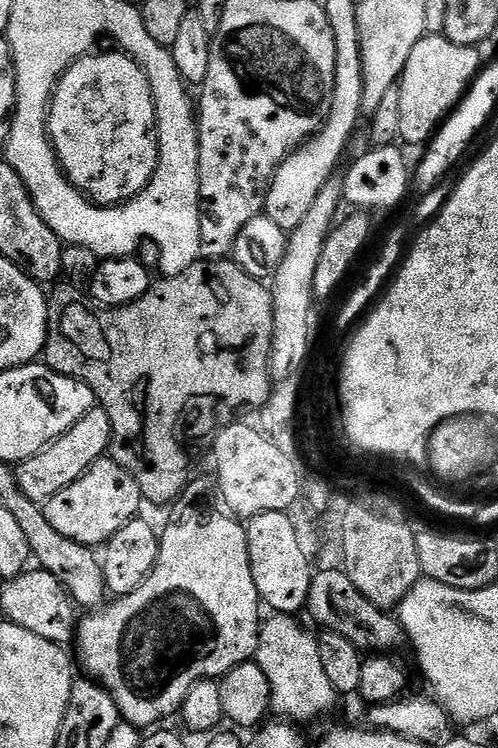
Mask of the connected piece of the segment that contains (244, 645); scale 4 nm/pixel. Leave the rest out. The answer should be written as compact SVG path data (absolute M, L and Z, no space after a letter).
M193 478L188 481L182 493L183 503L186 502L188 505L177 514L176 521L168 529L163 529L160 532L160 557L154 566L154 570L146 578L146 582L142 582L142 586L138 590L134 590L134 594L126 594L125 596L113 599L111 601L112 605L109 603L99 610L89 611L85 615L88 617L85 620L83 617L78 624L74 648L80 651L80 664L88 671L85 673L91 679L103 684L107 688L108 693L111 694L118 706L123 723L133 724L135 728L141 730L151 729L153 726L156 726L151 726L151 724L156 724L159 720L164 720L167 716L174 715L175 712L177 715L184 707L186 694L190 694L190 690L199 680L216 680L227 674L234 666L249 663L255 657L256 651L259 648L260 629L262 625L260 608L262 609L262 601L258 594L258 586L254 586L254 574L250 570L248 530L237 517L229 514L227 511L221 510L221 512L215 512L212 508L199 508L196 505L211 488L213 491L213 481L209 480Z

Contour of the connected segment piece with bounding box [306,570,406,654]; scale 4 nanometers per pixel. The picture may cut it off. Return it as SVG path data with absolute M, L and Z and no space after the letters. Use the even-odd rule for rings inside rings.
M343 570L317 571L313 575L306 608L309 613L312 611L321 629L342 634L342 638L350 638L350 642L354 642L361 653L392 654L395 648L405 647L406 637L399 619L391 611L381 610L377 604L367 600Z

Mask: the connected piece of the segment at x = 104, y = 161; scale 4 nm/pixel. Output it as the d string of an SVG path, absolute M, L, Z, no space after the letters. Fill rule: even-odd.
M123 50L115 51L104 52L101 56L89 54L75 60L56 83L56 92L52 96L52 106L48 110L48 136L52 139L52 149L56 151L64 175L67 176L69 182L78 191L84 193L96 205L121 205L134 199L154 178L156 167L159 164L159 130L156 126L155 102L152 87L150 86L150 78L146 78L140 63L133 60L127 52Z

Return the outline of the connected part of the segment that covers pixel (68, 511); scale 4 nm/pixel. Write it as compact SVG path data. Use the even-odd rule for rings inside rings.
M105 458L94 462L74 486L66 486L66 490L58 490L54 498L50 498L48 503L43 505L44 517L62 538L70 538L74 542L86 545L87 548L95 549L97 546L107 544L108 539L122 526L137 519L136 512L142 505L142 497L138 482L118 461Z

